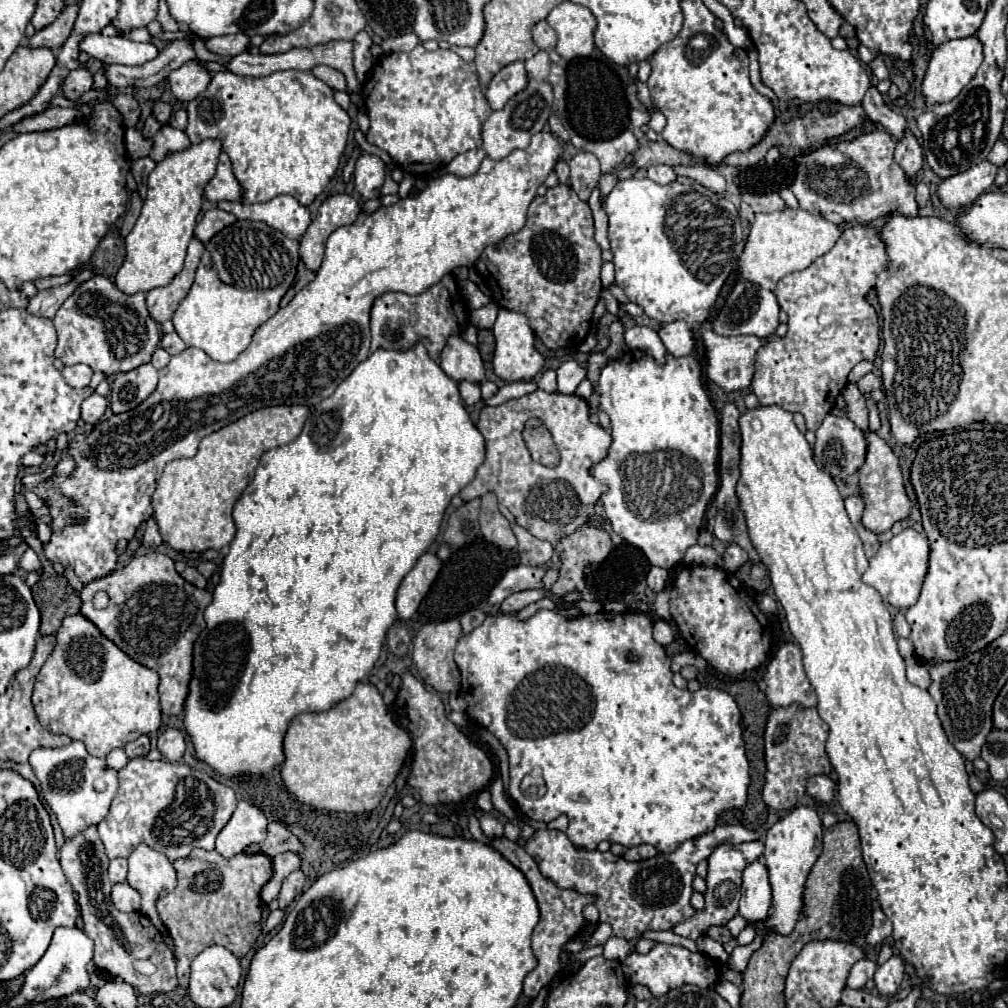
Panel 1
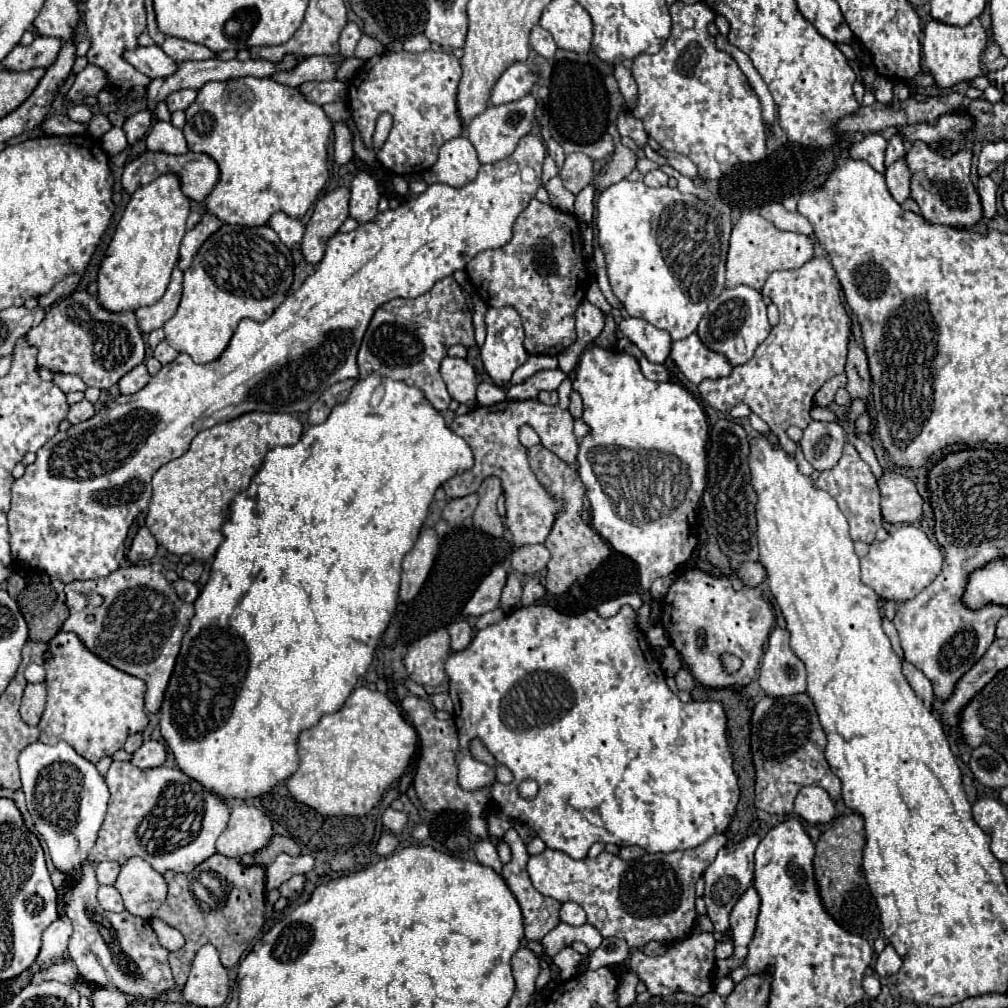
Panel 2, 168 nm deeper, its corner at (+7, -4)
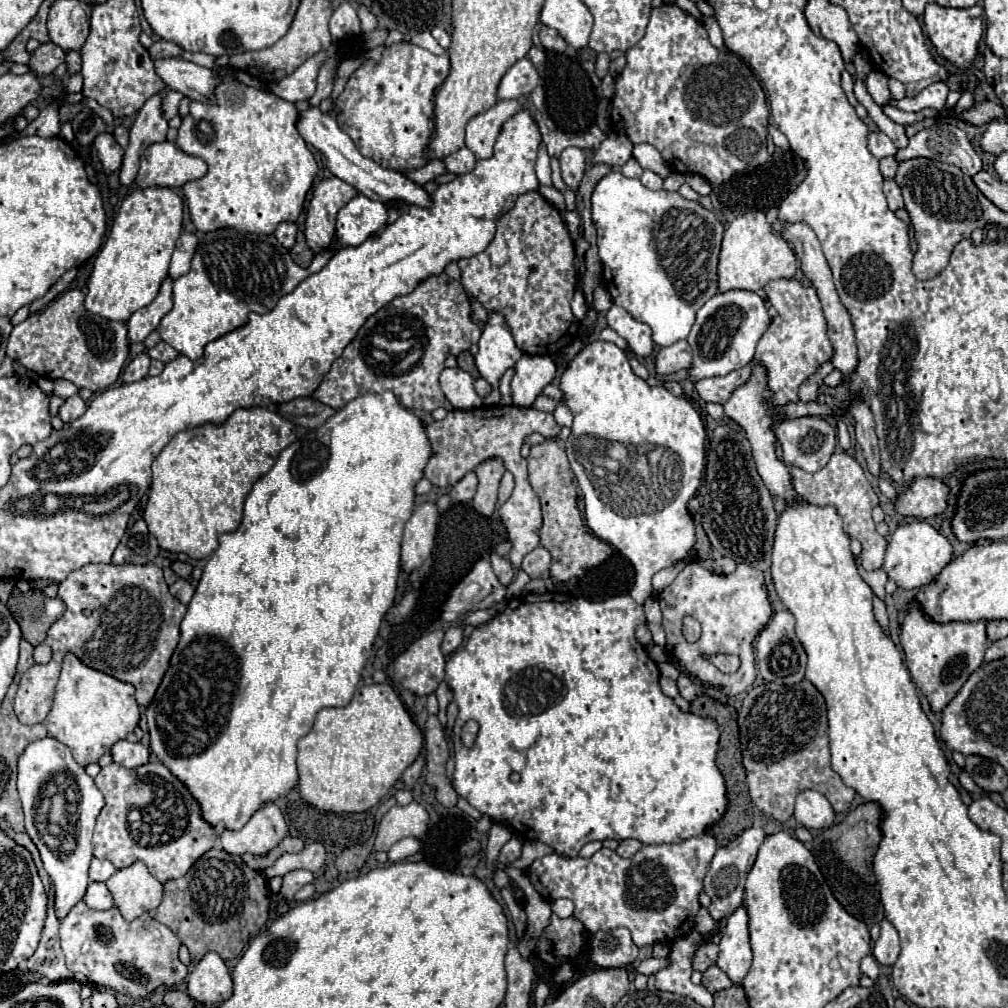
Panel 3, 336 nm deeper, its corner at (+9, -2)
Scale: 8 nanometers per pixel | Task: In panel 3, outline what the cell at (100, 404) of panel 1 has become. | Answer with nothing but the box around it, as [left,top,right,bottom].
[59,394,87,424]

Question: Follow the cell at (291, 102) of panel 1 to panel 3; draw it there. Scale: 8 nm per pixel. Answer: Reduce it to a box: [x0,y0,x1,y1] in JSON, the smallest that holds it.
[175,80,317,234]

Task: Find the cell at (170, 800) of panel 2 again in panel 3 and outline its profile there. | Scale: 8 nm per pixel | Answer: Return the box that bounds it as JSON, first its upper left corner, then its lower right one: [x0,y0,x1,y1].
[93,762,217,882]

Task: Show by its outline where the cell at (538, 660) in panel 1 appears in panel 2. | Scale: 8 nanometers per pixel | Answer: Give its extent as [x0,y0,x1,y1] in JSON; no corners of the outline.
[445,606,739,860]

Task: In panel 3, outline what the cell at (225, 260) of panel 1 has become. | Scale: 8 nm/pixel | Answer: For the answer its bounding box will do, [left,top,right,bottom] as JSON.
[157,228,335,360]

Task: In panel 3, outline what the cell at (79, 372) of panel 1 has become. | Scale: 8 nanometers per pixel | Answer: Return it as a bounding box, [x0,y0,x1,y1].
[53,380,79,400]

